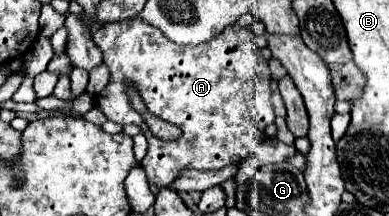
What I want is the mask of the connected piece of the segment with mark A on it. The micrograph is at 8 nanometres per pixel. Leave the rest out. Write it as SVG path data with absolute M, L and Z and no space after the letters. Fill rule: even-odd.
M130 19L122 23L110 23L92 33L94 43L102 49L104 63L110 71L110 83L106 89L96 97L98 107L104 111L104 115L110 121L116 121L120 125L134 123L140 125L146 139L148 139L148 153L142 159L140 167L146 171L146 177L150 183L158 187L170 187L182 169L198 169L198 171L210 171L210 169L222 169L230 163L242 161L250 157L260 141L264 141L264 129L274 123L276 115L270 105L270 71L268 63L256 53L252 47L254 35L250 29L236 25L230 25L224 29L218 37L212 37L206 43L200 45L176 45L172 43L160 29L154 29L154 25L142 21L142 19ZM128 83L134 85L134 89L140 93L146 109L180 127L180 137L174 141L158 139L150 133L148 125L144 123L144 117L132 107L128 97Z

